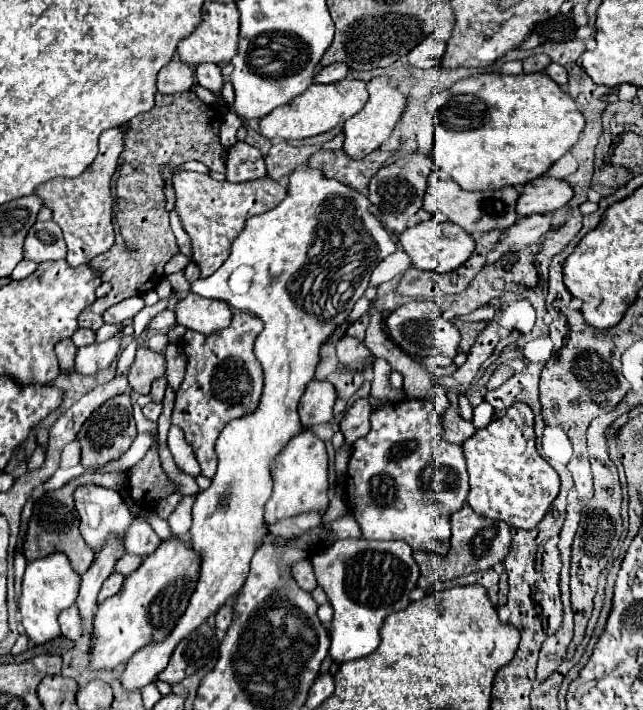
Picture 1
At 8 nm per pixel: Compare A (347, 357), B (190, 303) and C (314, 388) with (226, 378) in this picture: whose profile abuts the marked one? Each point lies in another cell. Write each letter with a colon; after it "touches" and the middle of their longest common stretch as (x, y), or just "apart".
A: apart
B: touches (213, 331)
C: apart

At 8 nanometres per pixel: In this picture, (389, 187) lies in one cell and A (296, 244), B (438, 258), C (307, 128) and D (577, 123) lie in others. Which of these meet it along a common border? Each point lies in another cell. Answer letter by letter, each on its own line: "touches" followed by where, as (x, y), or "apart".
A: touches (378, 218)
B: touches (405, 229)
C: apart
D: touches (433, 161)

